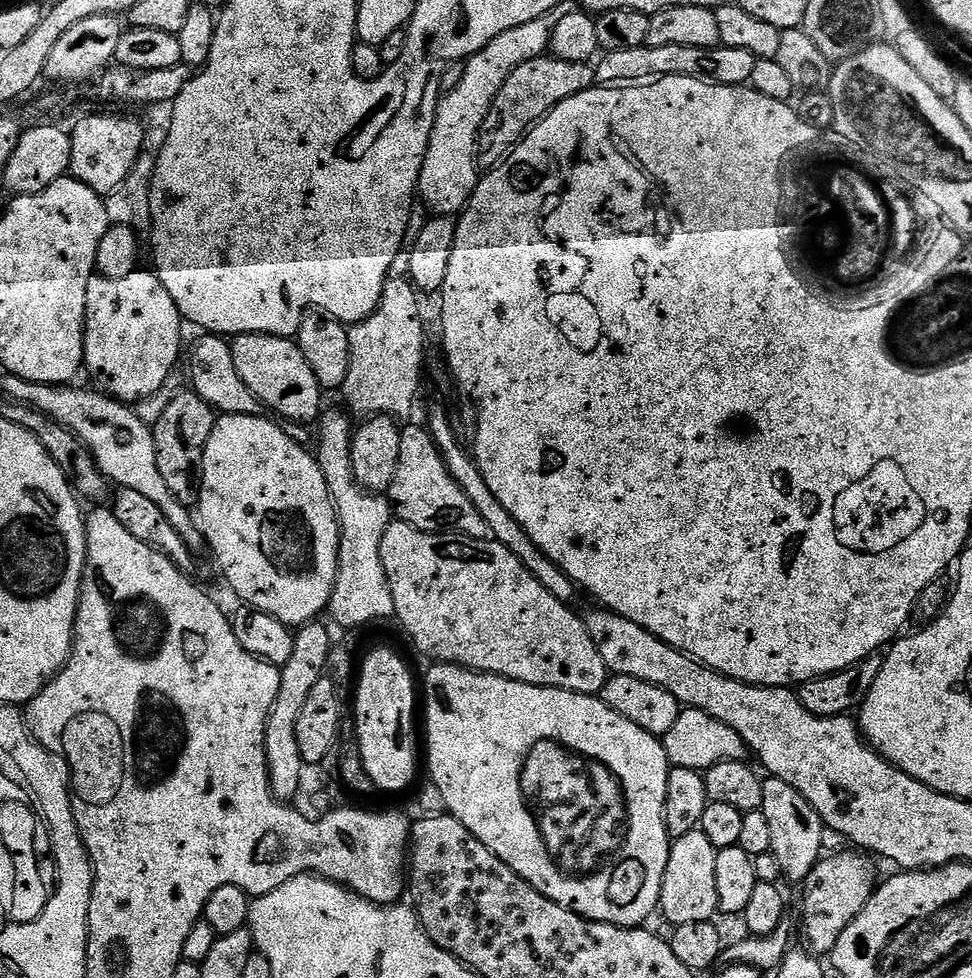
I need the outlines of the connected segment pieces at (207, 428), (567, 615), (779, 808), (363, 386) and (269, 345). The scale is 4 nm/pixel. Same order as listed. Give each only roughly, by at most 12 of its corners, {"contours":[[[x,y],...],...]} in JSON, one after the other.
{"contours":[[[177,391],[152,428],[158,474],[199,505],[198,477],[217,413]],[[393,519],[382,570],[429,661],[595,696],[579,615],[506,546]],[[764,780],[762,810],[781,877],[802,882],[822,859],[822,818]],[[388,277],[348,328],[353,417],[412,412],[424,372],[421,293]],[[242,334],[234,370],[261,405],[307,425],[322,389],[299,343]]]}

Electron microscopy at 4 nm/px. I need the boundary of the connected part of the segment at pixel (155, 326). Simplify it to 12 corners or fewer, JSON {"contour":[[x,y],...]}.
{"contour":[[155,271],[93,274],[84,368],[129,406],[169,383],[182,317]]}

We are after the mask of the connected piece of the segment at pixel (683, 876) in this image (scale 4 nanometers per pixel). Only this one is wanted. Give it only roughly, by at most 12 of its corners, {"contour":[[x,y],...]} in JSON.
{"contour":[[698,830],[671,841],[658,909],[669,925],[720,912],[717,851]]}

